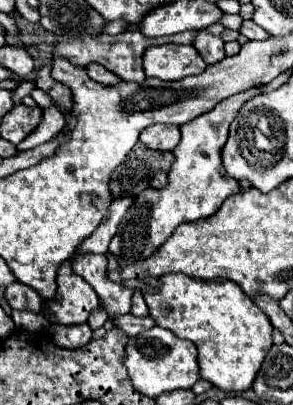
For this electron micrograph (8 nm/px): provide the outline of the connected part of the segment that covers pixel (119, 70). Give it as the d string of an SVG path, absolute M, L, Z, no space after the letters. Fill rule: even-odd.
M123 31L119 35L99 35L95 39L67 39L67 37L59 37L59 43L55 47L55 55L65 57L65 59L69 59L71 63L75 63L79 67L87 67L89 63L101 63L105 69L109 69L111 73L119 75L123 81L143 83L145 73L143 73L141 57L143 57L147 47L165 43L192 44L196 35L197 31L186 31L170 36L149 38L143 37L139 31Z

